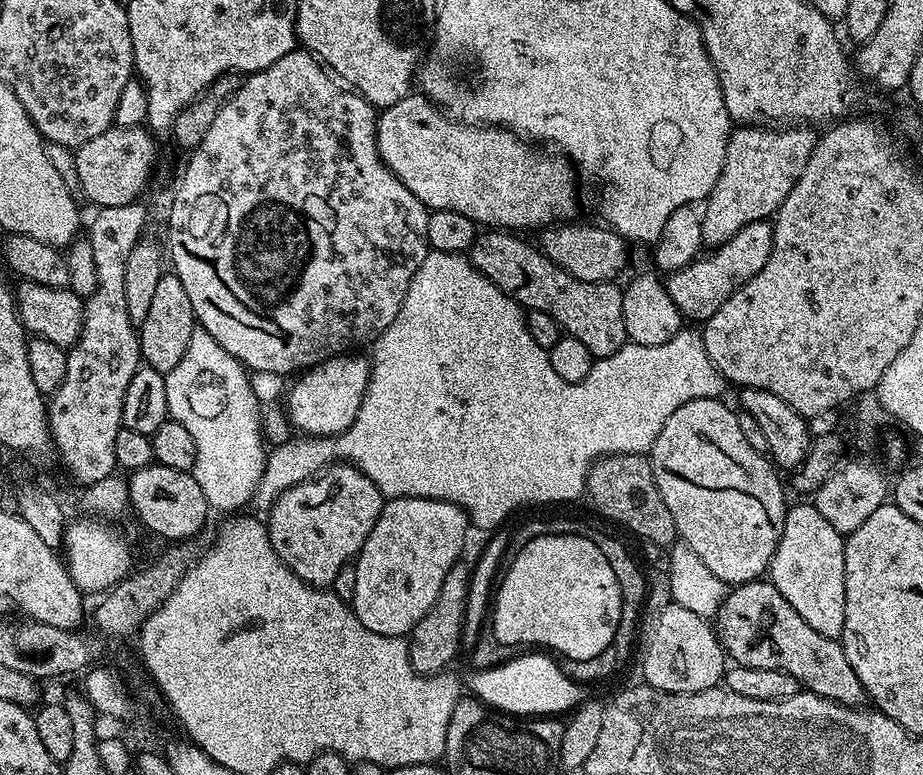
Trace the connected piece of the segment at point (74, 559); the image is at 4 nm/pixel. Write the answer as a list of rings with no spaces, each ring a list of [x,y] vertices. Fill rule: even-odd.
[[[88,518],[92,520],[76,520],[64,529],[62,556],[68,566],[68,573],[81,593],[107,593],[109,588],[120,583],[133,571],[132,544],[115,528],[115,523],[104,518]]]

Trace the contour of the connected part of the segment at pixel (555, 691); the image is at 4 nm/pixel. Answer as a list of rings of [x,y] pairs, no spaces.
[[[520,654],[496,668],[473,671],[471,695],[493,709],[520,718],[552,718],[560,714],[556,712],[575,709],[582,700],[581,685],[568,678],[551,655],[540,655],[544,656]]]

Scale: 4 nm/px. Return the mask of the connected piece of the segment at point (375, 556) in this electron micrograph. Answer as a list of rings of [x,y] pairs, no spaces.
[[[409,496],[389,499],[354,560],[356,577],[354,598],[350,603],[358,622],[362,622],[366,630],[374,630],[374,634],[407,637],[412,628],[422,622],[430,606],[436,604],[438,590],[442,590],[446,574],[461,559],[460,551],[464,548],[464,535],[468,528],[470,529],[468,515],[456,504]]]

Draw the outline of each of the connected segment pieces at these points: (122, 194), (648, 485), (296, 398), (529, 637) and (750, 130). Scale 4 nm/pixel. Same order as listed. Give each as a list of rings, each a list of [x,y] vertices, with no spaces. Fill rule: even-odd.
[[[113,126],[98,134],[98,138],[90,138],[90,142],[74,152],[79,191],[84,191],[85,198],[93,200],[97,209],[137,203],[152,176],[152,167],[156,164],[155,139],[157,137],[144,126]]]
[[[620,450],[615,454],[601,456],[588,472],[588,483],[586,485],[587,499],[592,499],[592,504],[608,520],[621,524],[628,532],[649,540],[652,544],[671,545],[677,539],[678,533],[674,526],[674,518],[670,518],[670,510],[662,502],[662,498],[656,489],[654,474],[652,473],[652,462],[647,455],[637,454],[632,450]]]
[[[360,354],[332,356],[329,360],[323,360],[307,369],[293,388],[291,385],[286,396],[286,416],[293,429],[301,428],[302,431],[309,432],[309,437],[319,438],[338,436],[351,426],[360,409],[364,391],[368,388],[370,371],[369,361],[356,355]]]
[[[556,532],[538,535],[520,549],[520,559],[499,592],[500,600],[490,604],[490,627],[499,632],[501,642],[541,644],[541,649],[570,659],[602,654],[620,625],[622,594],[610,562],[595,542],[574,533]]]
[[[740,126],[728,137],[726,162],[714,190],[703,201],[702,238],[709,249],[721,248],[750,222],[768,220],[786,202],[794,182],[802,178],[818,132],[812,126]]]

